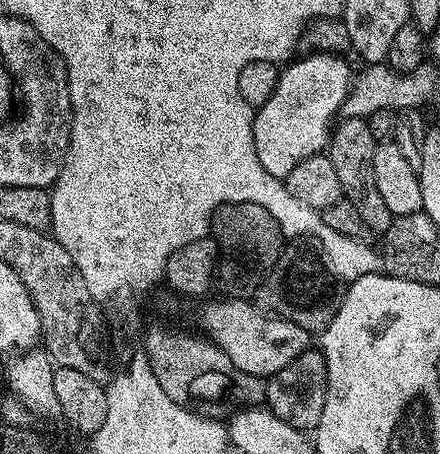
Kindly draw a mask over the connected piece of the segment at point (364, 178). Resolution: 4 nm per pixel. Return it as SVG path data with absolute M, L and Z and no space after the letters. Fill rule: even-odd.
M345 116L337 120L326 146L326 156L334 163L334 171L338 171L338 179L344 184L344 197L352 201L354 207L358 207L358 215L362 215L373 234L383 235L388 232L394 218L386 207L386 199L382 199L382 191L378 191L376 182L374 151L378 136L375 131L377 132L373 122L366 117Z

